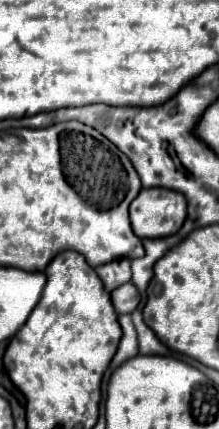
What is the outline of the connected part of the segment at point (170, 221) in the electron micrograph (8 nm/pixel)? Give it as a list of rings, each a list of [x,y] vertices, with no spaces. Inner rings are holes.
[[[155,187],[141,189],[129,207],[131,227],[137,237],[167,237],[179,231],[187,217],[183,193]]]

